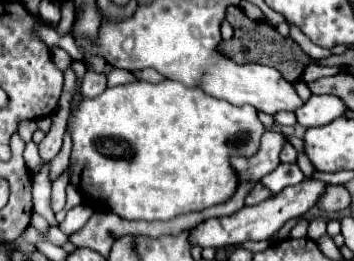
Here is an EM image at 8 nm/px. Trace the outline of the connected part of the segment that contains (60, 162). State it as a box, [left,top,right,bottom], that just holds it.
[51,129,71,181]

